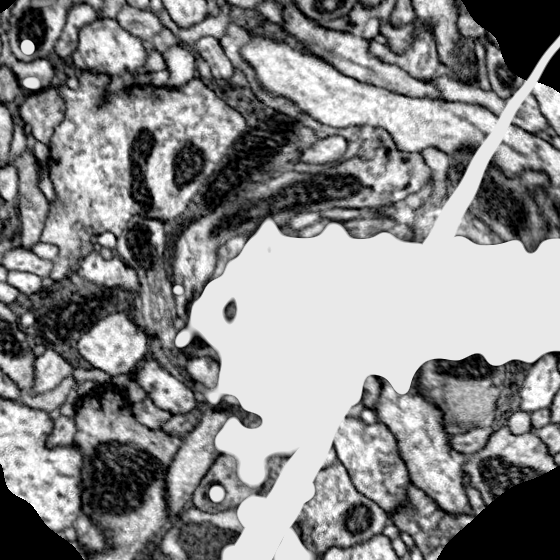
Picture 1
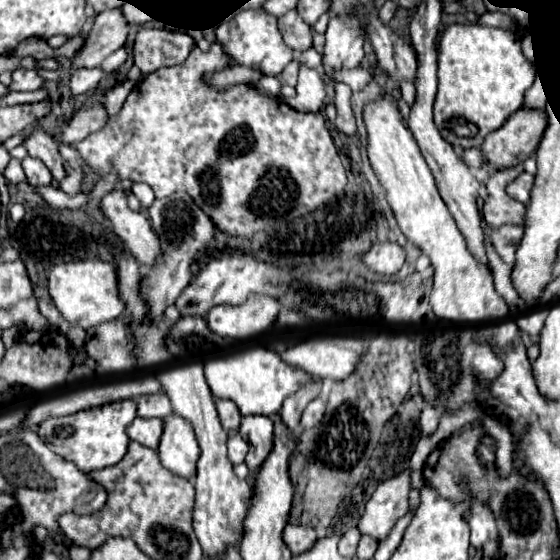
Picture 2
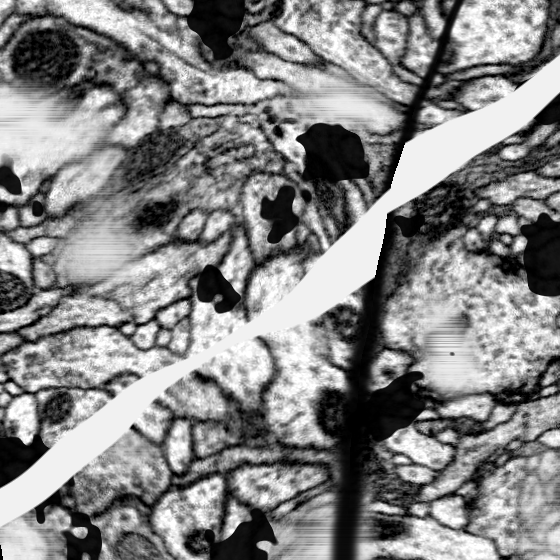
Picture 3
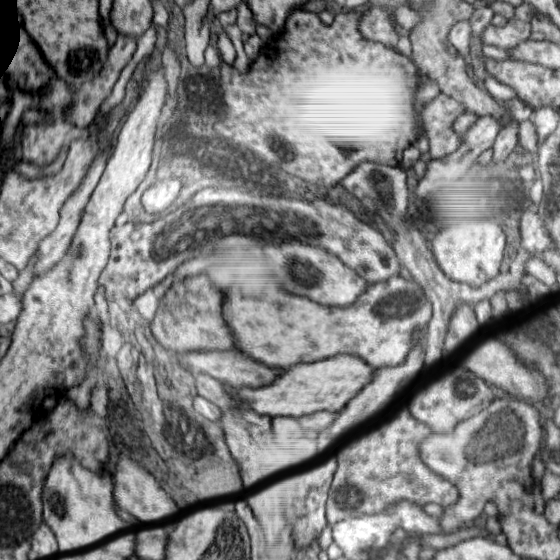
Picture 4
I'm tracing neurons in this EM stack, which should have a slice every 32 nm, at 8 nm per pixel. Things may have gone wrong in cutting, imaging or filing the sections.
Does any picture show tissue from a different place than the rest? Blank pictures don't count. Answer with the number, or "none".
none

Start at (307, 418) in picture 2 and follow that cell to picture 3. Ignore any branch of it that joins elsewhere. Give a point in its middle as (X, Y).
(190, 224)

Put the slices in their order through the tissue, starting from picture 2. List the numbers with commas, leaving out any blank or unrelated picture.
2, 1, 4, 3

